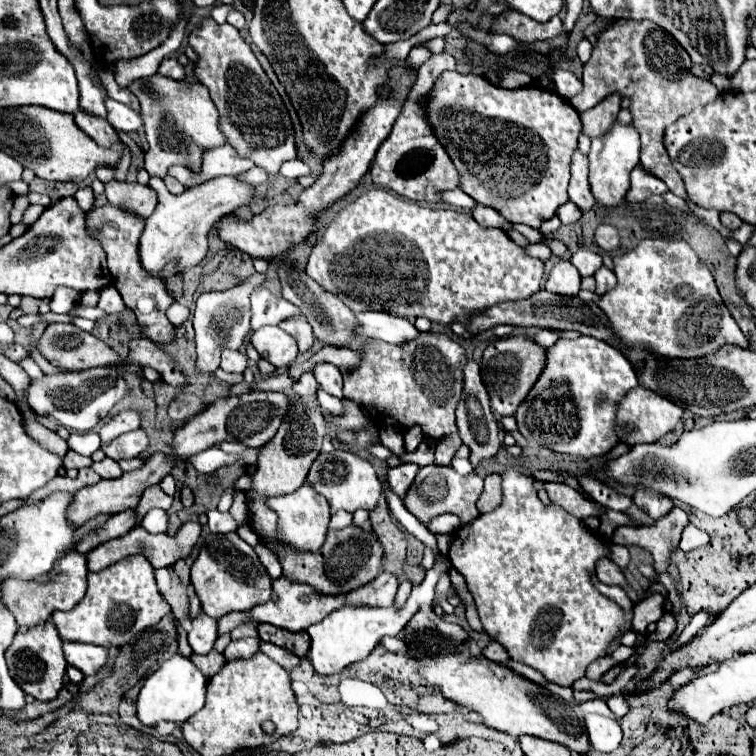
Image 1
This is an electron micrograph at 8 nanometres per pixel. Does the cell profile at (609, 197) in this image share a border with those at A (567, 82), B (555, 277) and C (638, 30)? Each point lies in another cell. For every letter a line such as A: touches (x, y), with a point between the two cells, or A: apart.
A: apart
B: apart
C: touches (639, 143)

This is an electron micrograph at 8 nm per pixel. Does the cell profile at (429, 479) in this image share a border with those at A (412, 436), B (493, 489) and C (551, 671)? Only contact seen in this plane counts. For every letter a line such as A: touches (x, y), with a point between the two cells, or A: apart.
A: apart
B: touches (479, 497)
C: touches (472, 520)

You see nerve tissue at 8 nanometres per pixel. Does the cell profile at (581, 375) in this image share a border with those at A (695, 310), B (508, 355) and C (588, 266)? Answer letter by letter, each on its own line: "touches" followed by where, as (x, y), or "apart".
A: touches (623, 356)
B: touches (534, 382)
C: apart

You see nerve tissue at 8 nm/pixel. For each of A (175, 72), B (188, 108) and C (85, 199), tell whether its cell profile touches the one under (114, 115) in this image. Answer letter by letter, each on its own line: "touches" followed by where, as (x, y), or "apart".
A: apart
B: touches (142, 119)
C: apart

